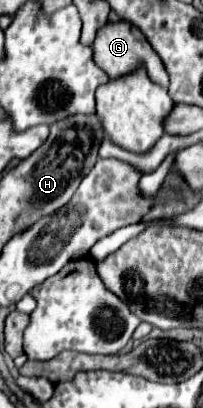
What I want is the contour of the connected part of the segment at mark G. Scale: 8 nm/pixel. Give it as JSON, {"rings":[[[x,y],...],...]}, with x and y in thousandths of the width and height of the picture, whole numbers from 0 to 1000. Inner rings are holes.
{"rings":[[[567,56],[567,61],[517,61],[498,71],[498,86],[478,86],[468,105],[458,105],[458,145],[468,154],[537,184],[537,194],[586,194],[616,189],[675,169],[714,169],[734,194],[793,213],[833,213],[833,184],[813,174],[813,159],[793,154],[783,135],[754,125],[754,115],[734,110],[734,100],[714,96],[714,86],[695,86],[695,76],[675,76],[675,66],[655,66],[645,56]]]}

